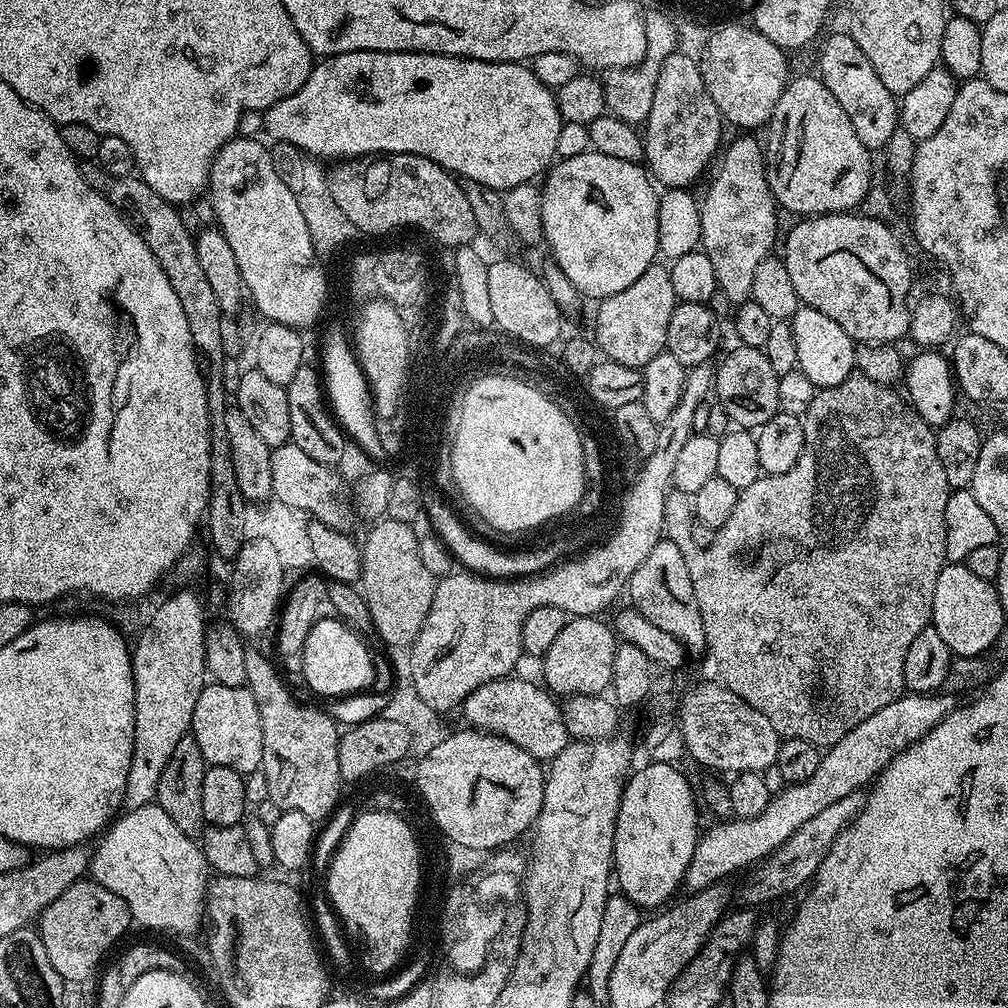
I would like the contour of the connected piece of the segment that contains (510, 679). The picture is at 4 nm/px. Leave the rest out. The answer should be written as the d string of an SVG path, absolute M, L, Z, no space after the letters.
M516 674L506 675L478 686L460 704L458 712L464 715L464 720L468 723L465 725L469 729L490 732L493 736L506 738L510 742L514 742L514 746L522 746L522 750L526 750L526 754L530 754L536 760L550 762L558 754L562 754L562 750L570 743L568 731L560 717L560 704L547 687L541 686L539 683L536 685L532 680L519 680L517 676Z

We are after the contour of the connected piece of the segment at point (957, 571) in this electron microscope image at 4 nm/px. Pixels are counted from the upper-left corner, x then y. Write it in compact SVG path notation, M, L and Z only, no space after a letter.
M963 562L945 563L938 574L938 582L934 582L934 606L930 624L938 630L938 634L942 634L942 642L946 642L952 653L956 656L978 655L995 642L1005 621L1006 613L1002 610L993 581L978 578L978 574L973 574Z

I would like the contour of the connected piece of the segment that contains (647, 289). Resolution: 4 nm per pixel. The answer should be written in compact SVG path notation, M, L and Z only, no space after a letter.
M654 262L644 274L626 286L626 290L618 290L618 294L599 301L594 335L599 351L607 359L622 362L622 366L643 369L654 354L665 351L666 330L677 303L671 271L663 263Z

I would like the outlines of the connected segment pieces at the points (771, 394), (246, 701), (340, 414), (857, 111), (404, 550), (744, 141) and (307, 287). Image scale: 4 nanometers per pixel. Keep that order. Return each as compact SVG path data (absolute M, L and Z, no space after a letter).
M759 348L736 349L714 368L714 396L717 396L719 407L726 410L729 421L744 430L761 428L770 418L780 411L778 402L778 382L774 366L766 359L766 354Z
M209 683L198 694L190 735L198 742L202 758L208 766L226 766L230 770L247 774L261 769L262 718L258 718L258 702L247 686L222 686Z
M338 322L330 323L322 334L322 383L332 414L339 422L345 435L352 439L372 458L383 459L383 452L378 432L375 428L375 415L372 407L371 392L356 359L355 349L352 347L349 335Z
M840 30L833 36L823 37L824 45L820 48L820 81L834 94L838 106L846 113L846 118L858 133L862 146L870 150L884 150L898 125L898 100L886 86L882 86L882 78L878 78L874 66L870 66L870 58L862 54L862 49L847 31Z
M380 518L362 540L358 587L376 632L388 644L407 649L418 638L430 613L437 577L426 570L418 554L418 532L412 524Z
M740 134L740 137L733 142L732 145L725 147L723 151L719 153L718 163L715 165L714 171L711 173L712 181L708 184L708 189L705 190L704 196L700 200L700 221L702 222L702 234L700 235L700 248L706 254L706 258L710 258L710 262L714 265L714 278L716 279L717 289L722 293L726 294L726 298L730 298L730 302L734 306L739 306L744 303L745 300L749 299L752 295L752 287L754 286L754 273L758 271L758 262L762 262L770 255L773 251L772 248L777 247L778 236L776 240L776 212L778 213L778 205L776 199L772 196L772 191L768 185L768 179L766 178L766 170L764 169L764 150L761 141L755 140L752 134Z
M242 135L227 140L212 159L206 192L212 201L215 223L226 242L230 242L230 250L234 250L234 259L238 261L247 299L256 303L265 321L304 330L307 324L319 318L324 308L328 280L324 277L323 266L319 264L321 261L311 241L306 221L302 218L296 195L278 178L270 162L268 148L264 144L260 145L260 142L259 139Z

